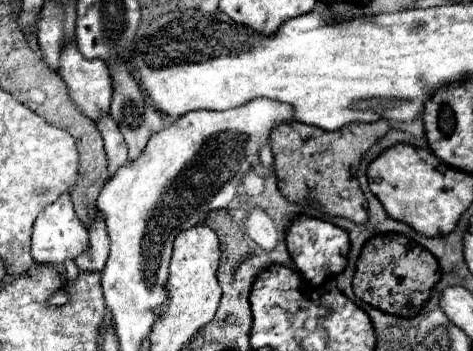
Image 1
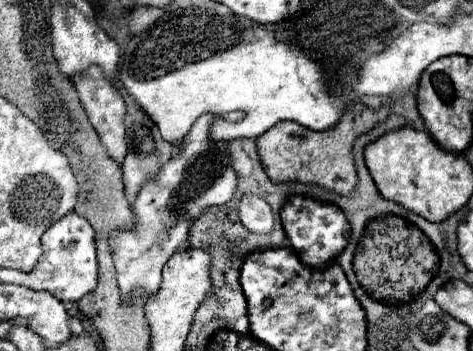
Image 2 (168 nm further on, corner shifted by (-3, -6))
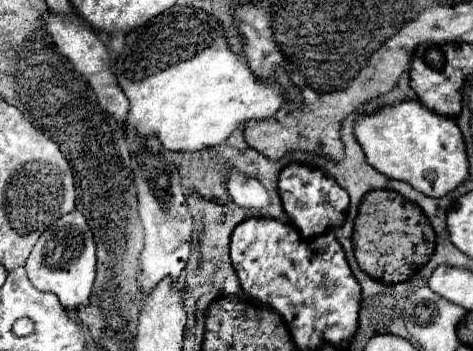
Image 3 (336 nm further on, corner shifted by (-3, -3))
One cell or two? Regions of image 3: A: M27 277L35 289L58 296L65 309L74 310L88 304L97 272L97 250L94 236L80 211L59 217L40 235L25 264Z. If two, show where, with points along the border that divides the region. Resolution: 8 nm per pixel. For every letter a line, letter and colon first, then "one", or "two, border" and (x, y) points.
A: one

